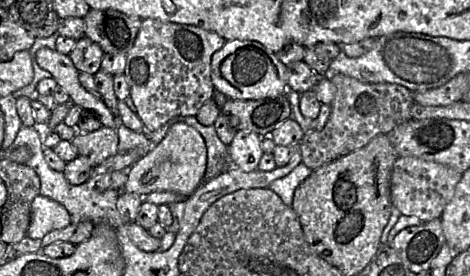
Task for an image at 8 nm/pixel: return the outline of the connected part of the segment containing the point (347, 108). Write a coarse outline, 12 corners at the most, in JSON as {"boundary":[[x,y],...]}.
{"boundary":[[328,76],[336,87],[302,162],[322,167],[411,119],[398,84]]}

